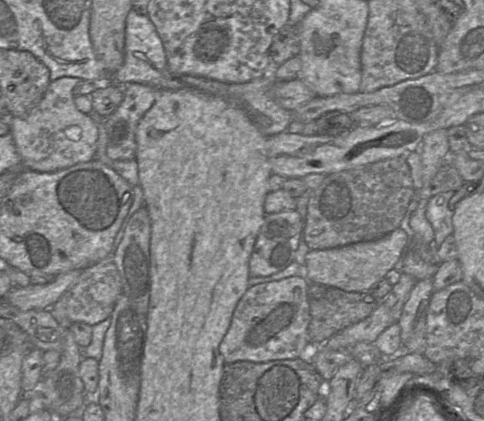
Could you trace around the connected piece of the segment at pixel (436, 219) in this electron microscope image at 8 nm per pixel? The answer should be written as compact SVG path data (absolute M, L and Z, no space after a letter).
M446 191L429 198L426 207L426 217L434 230L434 247L437 249L443 241L453 234L453 210L448 208L448 202L455 191Z

